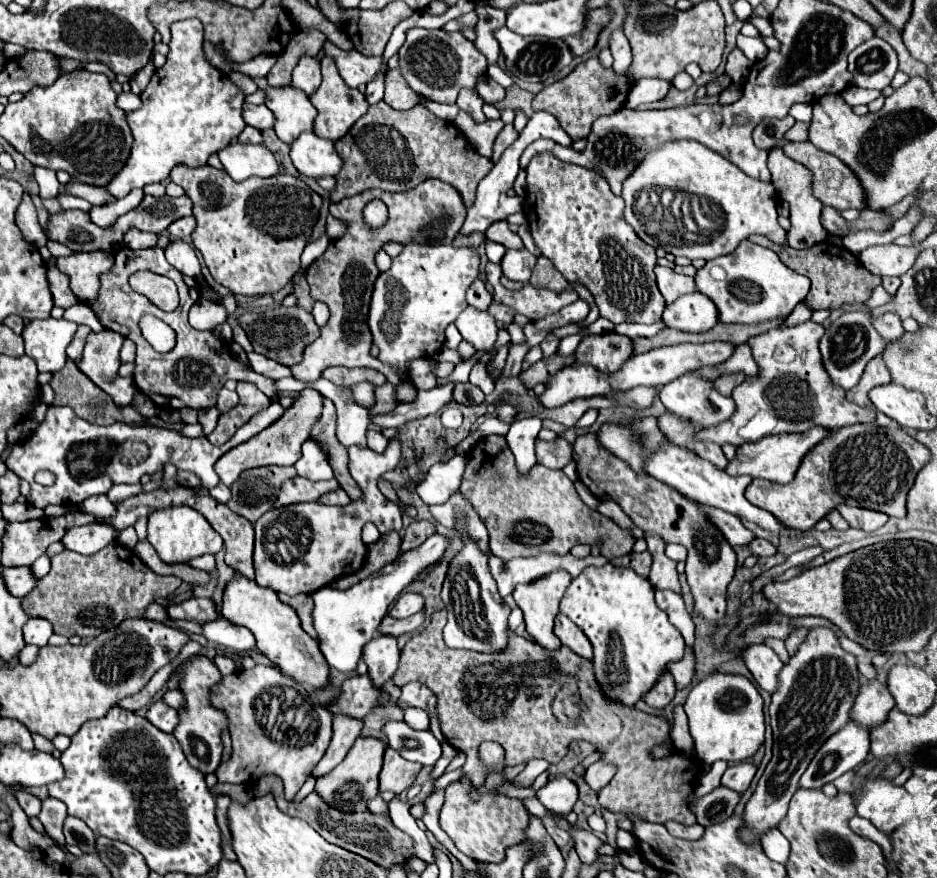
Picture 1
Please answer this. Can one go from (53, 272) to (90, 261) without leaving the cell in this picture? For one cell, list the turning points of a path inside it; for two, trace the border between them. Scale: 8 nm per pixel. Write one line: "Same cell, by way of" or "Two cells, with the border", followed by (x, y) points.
Two cells, with the border (56, 265), (61, 271), (68, 274), (70, 288), (75, 297), (81, 300), (82, 304)

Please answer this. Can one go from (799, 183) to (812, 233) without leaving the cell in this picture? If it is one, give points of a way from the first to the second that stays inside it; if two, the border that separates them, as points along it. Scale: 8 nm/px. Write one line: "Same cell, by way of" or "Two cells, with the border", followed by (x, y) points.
Same cell, by way of (804, 198)

